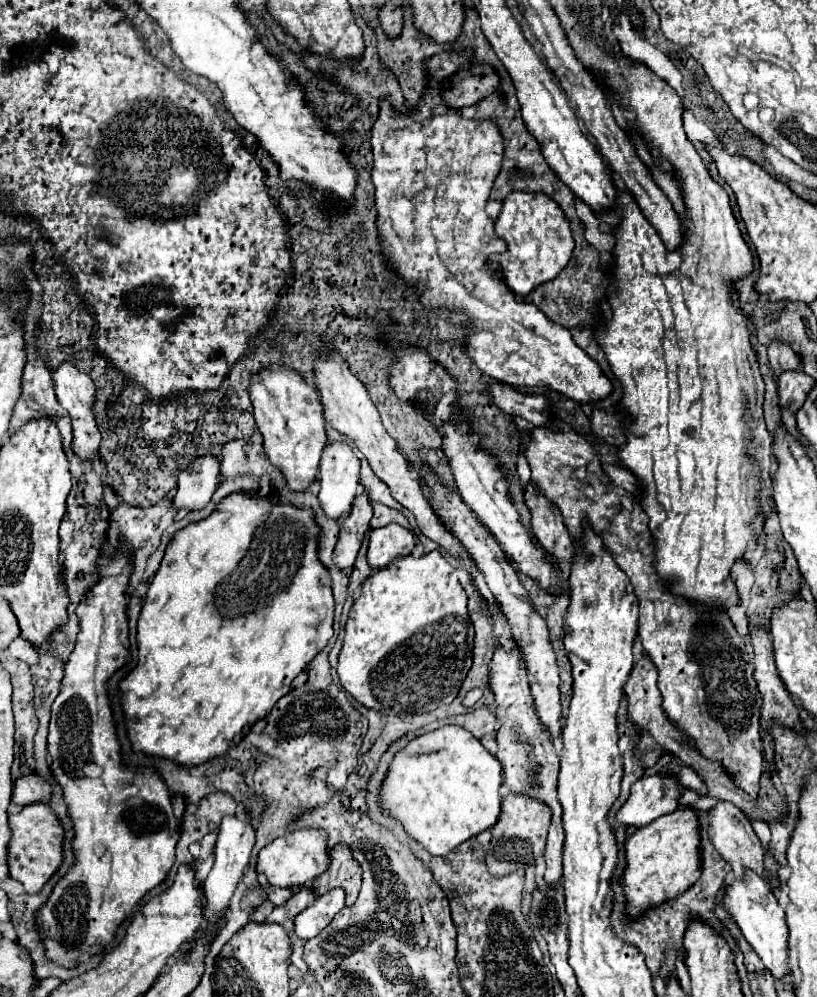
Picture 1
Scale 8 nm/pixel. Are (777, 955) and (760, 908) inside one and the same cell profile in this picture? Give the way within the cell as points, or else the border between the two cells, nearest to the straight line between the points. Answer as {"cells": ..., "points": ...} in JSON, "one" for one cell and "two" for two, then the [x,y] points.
{"cells":"one","points":[[765,933]]}

